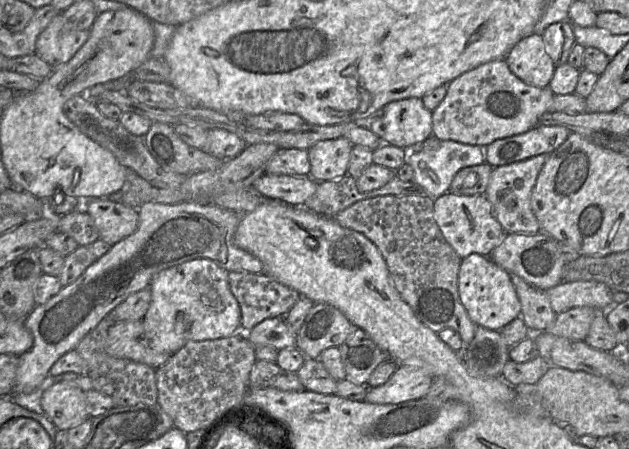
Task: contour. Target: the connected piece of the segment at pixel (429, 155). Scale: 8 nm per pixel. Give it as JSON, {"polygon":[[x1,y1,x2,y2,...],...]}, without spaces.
{"polygon":[[452,140,441,141,439,147,435,150,412,148,406,159,406,163,414,171,411,181,422,187,423,194,436,199,450,190,452,180,460,169,485,162,486,148,487,146,464,144]]}

